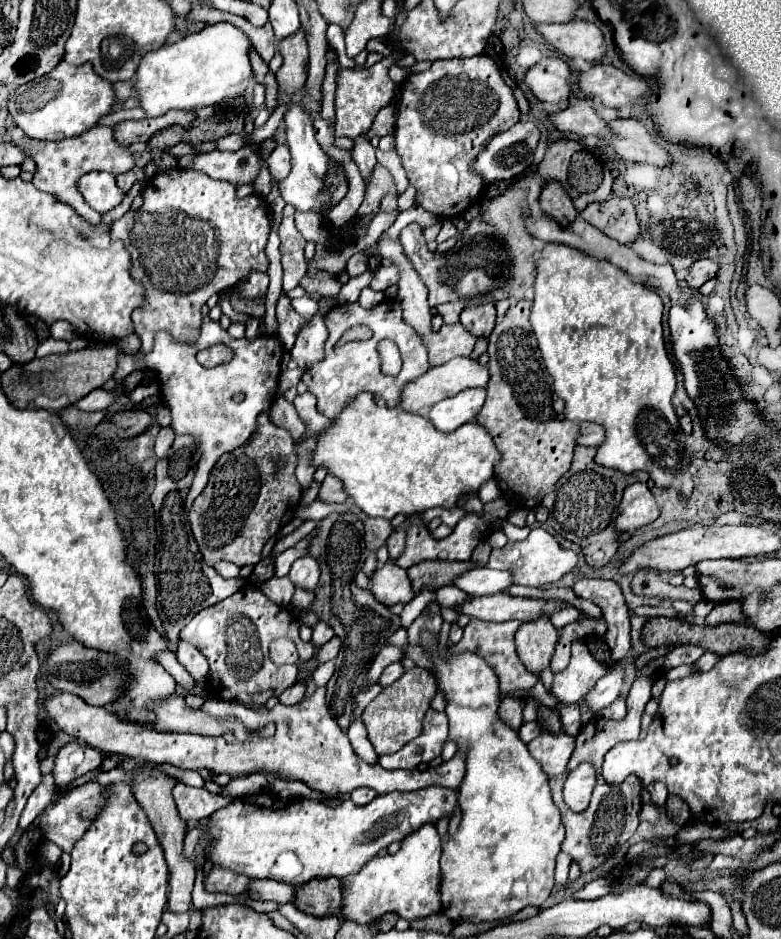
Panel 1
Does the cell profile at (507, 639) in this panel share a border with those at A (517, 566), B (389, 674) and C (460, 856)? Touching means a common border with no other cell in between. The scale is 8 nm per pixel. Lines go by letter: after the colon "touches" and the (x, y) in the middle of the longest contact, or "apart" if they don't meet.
A: apart
B: apart
C: touches (483, 660)

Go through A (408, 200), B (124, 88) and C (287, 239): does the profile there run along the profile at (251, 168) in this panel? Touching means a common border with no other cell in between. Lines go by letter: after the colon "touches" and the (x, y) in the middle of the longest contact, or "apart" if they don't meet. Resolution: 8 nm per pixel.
A: apart
B: apart
C: apart

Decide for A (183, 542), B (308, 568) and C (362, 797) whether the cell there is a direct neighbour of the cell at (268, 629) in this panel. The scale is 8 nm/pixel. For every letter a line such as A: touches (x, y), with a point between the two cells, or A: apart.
A: touches (206, 608)
B: apart
C: apart

